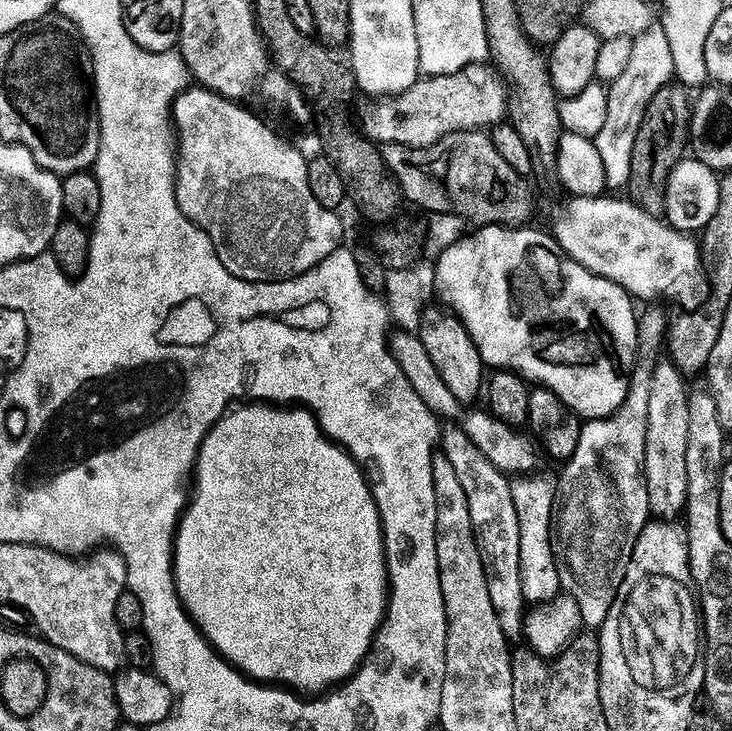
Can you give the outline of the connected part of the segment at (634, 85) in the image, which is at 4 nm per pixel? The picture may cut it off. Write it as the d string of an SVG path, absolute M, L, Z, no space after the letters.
M655 22L651 24L644 32L636 36L631 41L631 44L632 50L622 74L615 80L610 92L609 90L607 91L604 123L599 134L594 138L596 150L608 174L613 173L615 168L620 164L620 154L614 157L612 154L619 152L632 153L636 145L638 130L644 121L645 110L648 109L650 102L653 101L654 96L658 94L660 89L664 89L666 85L673 81L676 73L674 70L673 54L670 51L670 42L666 38L663 23Z

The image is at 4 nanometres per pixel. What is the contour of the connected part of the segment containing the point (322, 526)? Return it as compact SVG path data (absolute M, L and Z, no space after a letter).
M252 402L248 406L252 412L245 412L242 406L236 408L240 416L229 411L227 414L232 420L228 419L228 424L219 420L204 441L208 446L208 452L200 452L204 457L204 488L194 488L190 507L180 521L184 540L175 537L177 590L180 591L182 604L187 606L187 615L198 618L209 642L233 668L253 681L268 686L283 686L300 694L320 694L336 686L336 676L344 676L348 666L356 665L356 660L360 660L360 652L368 648L368 636L372 628L376 628L376 620L386 615L390 588L386 583L386 549L380 511L376 508L377 497L360 465L340 445L333 444L324 435L311 411L289 410L284 406L269 406L263 402Z

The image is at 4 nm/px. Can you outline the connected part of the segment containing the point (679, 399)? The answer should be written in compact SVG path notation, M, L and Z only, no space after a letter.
M660 362L652 376L649 406L649 434L646 438L644 476L648 479L646 501L651 515L664 522L672 522L685 515L688 506L686 478L686 446L690 443L689 381L671 362Z

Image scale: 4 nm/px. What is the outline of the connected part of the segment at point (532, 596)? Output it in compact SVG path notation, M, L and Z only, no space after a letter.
M524 478L519 482L513 483L512 493L514 494L514 506L518 506L518 530L522 532L522 544L520 554L522 556L522 590L524 599L529 605L535 606L554 601L561 593L560 589L560 570L558 563L558 552L554 547L554 517L557 513L558 492L544 480L532 480L536 478Z

